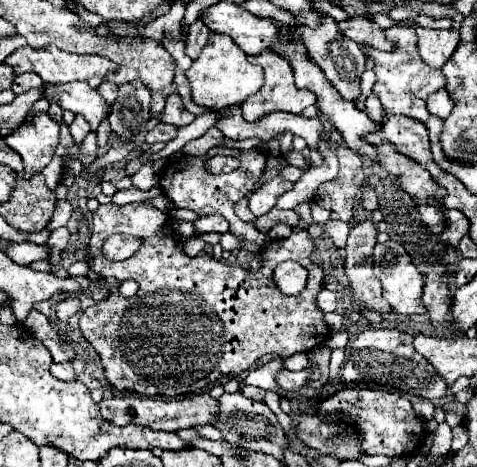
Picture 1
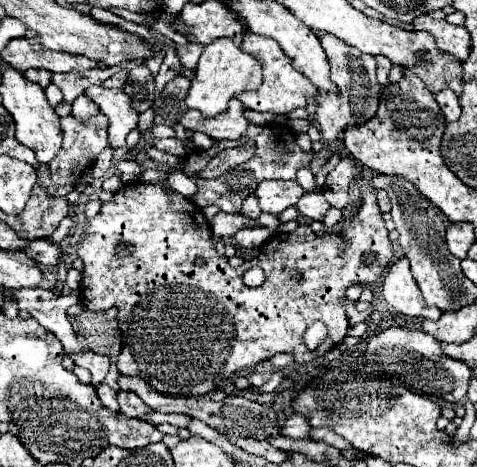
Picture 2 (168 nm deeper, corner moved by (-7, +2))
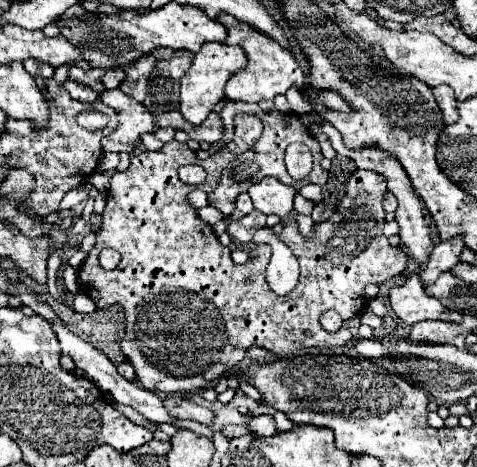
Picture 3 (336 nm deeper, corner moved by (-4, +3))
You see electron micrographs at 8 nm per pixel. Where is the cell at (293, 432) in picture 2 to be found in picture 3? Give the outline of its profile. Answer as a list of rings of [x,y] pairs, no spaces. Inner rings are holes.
[[[262,414],[262,416],[252,418],[250,424],[248,424],[248,428],[252,432],[260,434],[260,436],[274,436],[274,434],[278,434],[278,428],[274,426],[274,418],[270,414],[266,414],[266,416]]]

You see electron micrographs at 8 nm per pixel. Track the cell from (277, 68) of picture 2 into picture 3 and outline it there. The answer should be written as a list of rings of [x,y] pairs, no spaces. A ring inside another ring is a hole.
[[[220,14],[218,22],[224,24],[226,30],[228,30],[226,44],[238,44],[248,54],[248,66],[246,66],[246,70],[236,72],[228,80],[228,84],[226,84],[226,98],[240,100],[240,102],[262,102],[262,100],[272,102],[278,94],[286,94],[286,90],[292,88],[292,86],[296,86],[296,88],[304,88],[306,86],[306,76],[304,76],[302,68],[290,56],[290,52],[284,50],[276,40],[272,40],[266,34],[254,30],[252,26],[236,20],[234,16],[226,16],[226,14],[222,16]]]

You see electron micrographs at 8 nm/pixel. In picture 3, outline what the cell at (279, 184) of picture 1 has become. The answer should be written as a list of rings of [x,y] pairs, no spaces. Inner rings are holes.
[[[264,178],[248,190],[254,208],[262,214],[278,214],[288,216],[292,212],[292,200],[296,190],[292,186],[284,186],[276,178]]]

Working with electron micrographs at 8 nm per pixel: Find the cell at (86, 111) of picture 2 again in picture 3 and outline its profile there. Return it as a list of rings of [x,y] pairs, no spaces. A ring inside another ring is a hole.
[[[68,80],[68,82],[64,84],[64,90],[66,90],[74,100],[86,102],[86,104],[94,104],[94,102],[98,102],[98,98],[100,98],[92,88],[88,88],[88,86],[84,86],[84,84],[78,84],[78,82],[72,82],[72,80]]]

